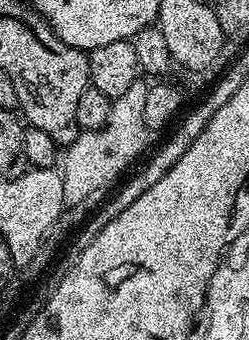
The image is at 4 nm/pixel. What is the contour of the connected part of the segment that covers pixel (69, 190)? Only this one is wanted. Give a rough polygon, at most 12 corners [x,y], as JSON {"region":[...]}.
{"region":[[148,83],[61,158],[64,203],[83,202],[146,148]]}

